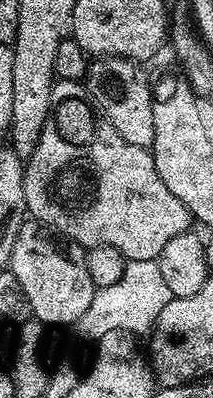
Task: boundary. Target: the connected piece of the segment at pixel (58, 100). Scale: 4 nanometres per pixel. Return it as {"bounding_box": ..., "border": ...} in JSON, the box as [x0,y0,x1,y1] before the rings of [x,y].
{"bounding_box":[24,80,193,261],"border":[[[56,80],[52,85],[50,106],[52,109],[46,118],[46,126],[42,126],[36,149],[24,165],[24,207],[33,221],[85,250],[99,244],[114,246],[125,261],[156,260],[170,238],[178,238],[178,234],[193,227],[190,210],[186,210],[186,206],[166,190],[166,182],[158,178],[151,151],[142,146],[130,146],[110,122],[94,114],[83,83]]]}

